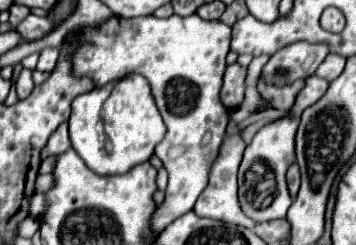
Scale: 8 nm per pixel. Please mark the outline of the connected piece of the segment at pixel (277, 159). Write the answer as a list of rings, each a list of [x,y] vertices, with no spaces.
[[[310,76],[306,80],[304,90],[298,94],[298,98],[294,102],[294,108],[292,108],[294,116],[282,118],[274,124],[264,126],[262,130],[258,130],[254,140],[246,146],[244,160],[242,160],[240,170],[238,170],[238,200],[240,200],[242,212],[248,218],[252,218],[254,222],[268,222],[268,220],[278,220],[278,218],[286,216],[286,212],[292,204],[292,198],[290,198],[288,188],[286,188],[286,170],[294,162],[294,136],[298,130],[300,114],[310,104],[320,100],[320,96],[324,96],[324,92],[328,90],[328,84],[330,82],[324,78]]]

